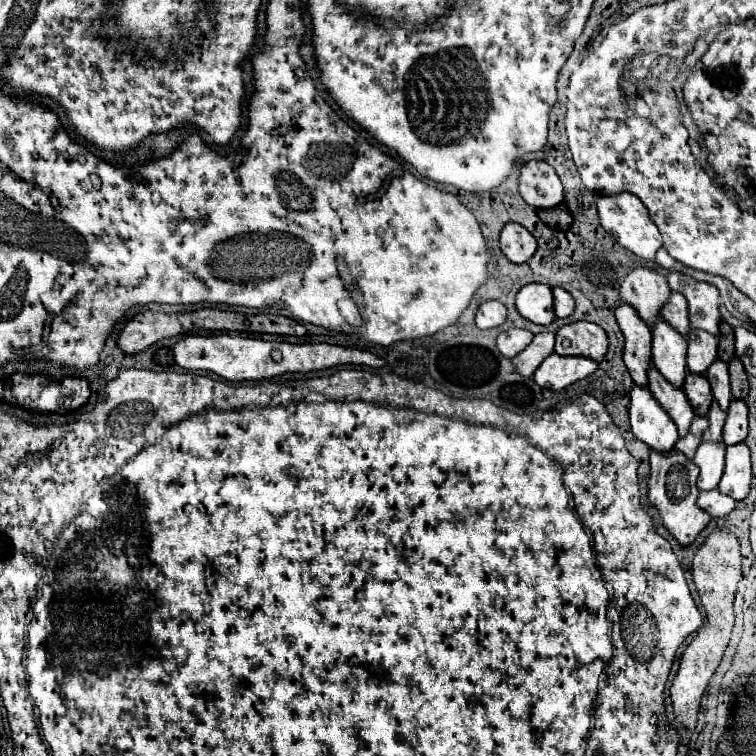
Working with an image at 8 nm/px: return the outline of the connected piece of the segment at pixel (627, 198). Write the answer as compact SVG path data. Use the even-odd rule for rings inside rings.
M627 192L623 194L617 194L617 196L603 196L603 198L597 198L597 212L599 212L599 220L601 220L601 226L609 232L611 236L623 246L627 248L629 252L633 252L635 256L643 258L643 260L655 260L655 252L663 246L663 238L659 236L659 230L655 228L653 220L649 218L649 212L645 208L645 204L637 198L637 196L631 196Z

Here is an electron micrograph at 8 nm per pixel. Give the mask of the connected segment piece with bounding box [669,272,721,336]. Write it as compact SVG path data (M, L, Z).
M681 272L669 274L669 286L687 298L691 326L719 336L719 290L713 284L697 282Z

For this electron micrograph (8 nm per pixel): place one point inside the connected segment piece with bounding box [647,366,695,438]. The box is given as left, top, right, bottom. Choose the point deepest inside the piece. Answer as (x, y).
(674, 402)

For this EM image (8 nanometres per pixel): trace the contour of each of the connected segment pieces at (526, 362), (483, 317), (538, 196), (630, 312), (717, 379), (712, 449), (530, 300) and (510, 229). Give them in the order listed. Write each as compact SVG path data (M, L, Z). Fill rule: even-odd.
M543 332L533 338L533 342L513 358L513 364L519 374L523 376L533 376L535 370L541 366L541 362L555 352L555 334L553 332Z
M489 300L489 302L481 304L481 308L477 310L477 318L475 318L475 322L481 330L501 326L505 320L507 320L507 308L499 300Z
M543 160L521 164L519 192L533 208L553 208L563 202L563 184L557 172Z
M621 304L615 316L625 334L625 366L629 368L629 374L637 386L647 386L647 368L651 364L651 332L637 312L627 304Z
M721 360L713 362L705 376L707 376L709 384L711 384L711 390L713 390L715 400L719 402L719 406L721 406L723 410L727 410L727 408L729 408L729 402L733 400L731 388L729 388L729 372L727 372L727 364L721 362Z
M701 442L693 462L701 470L699 478L697 478L697 488L699 490L713 490L713 488L717 488L717 484L723 476L725 446L723 444L713 444L713 442Z
M527 284L517 294L517 310L523 318L547 326L557 316L553 310L553 296L551 286L547 284Z
M505 224L503 232L501 232L501 250L503 254L515 262L515 264L523 264L529 262L529 258L535 254L537 244L535 238L521 226L521 224Z

